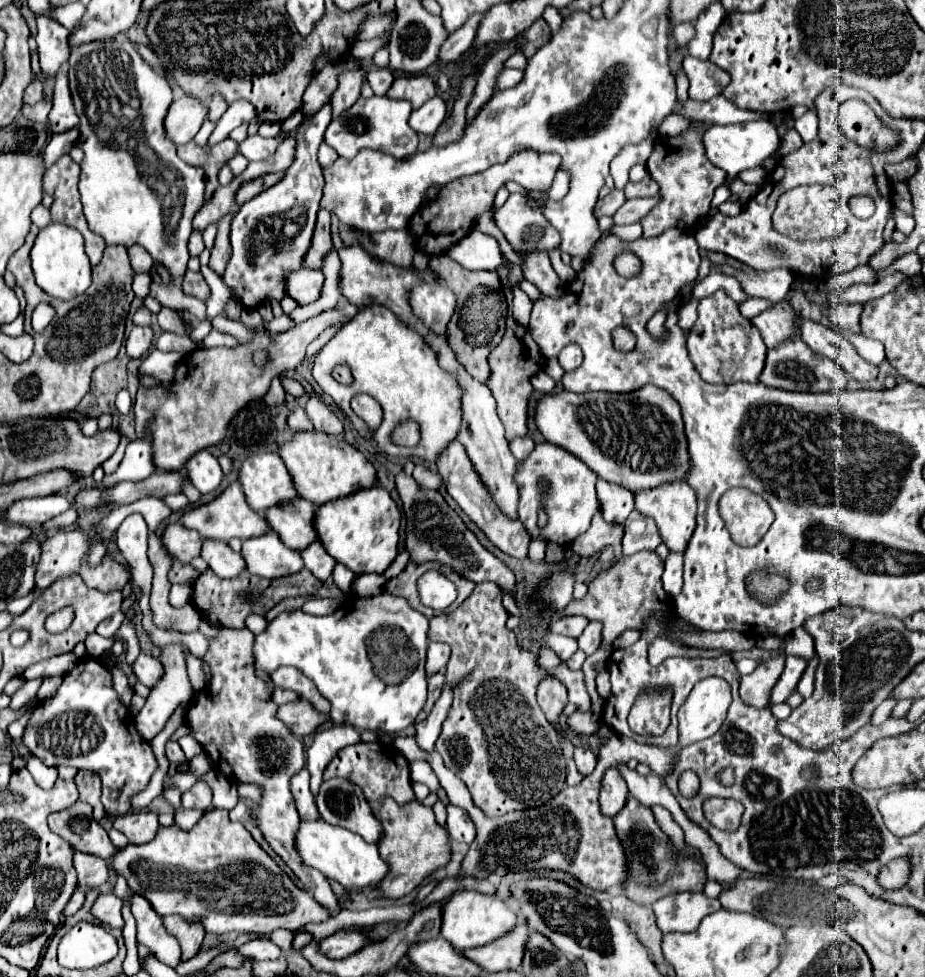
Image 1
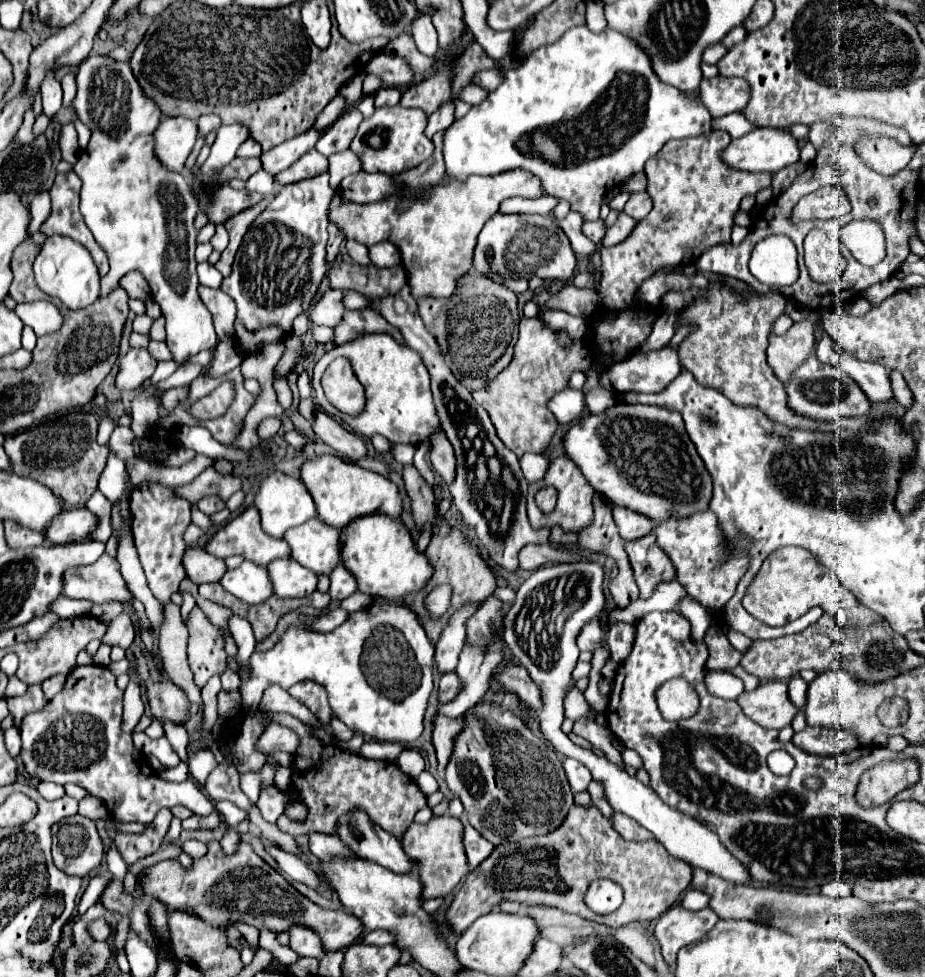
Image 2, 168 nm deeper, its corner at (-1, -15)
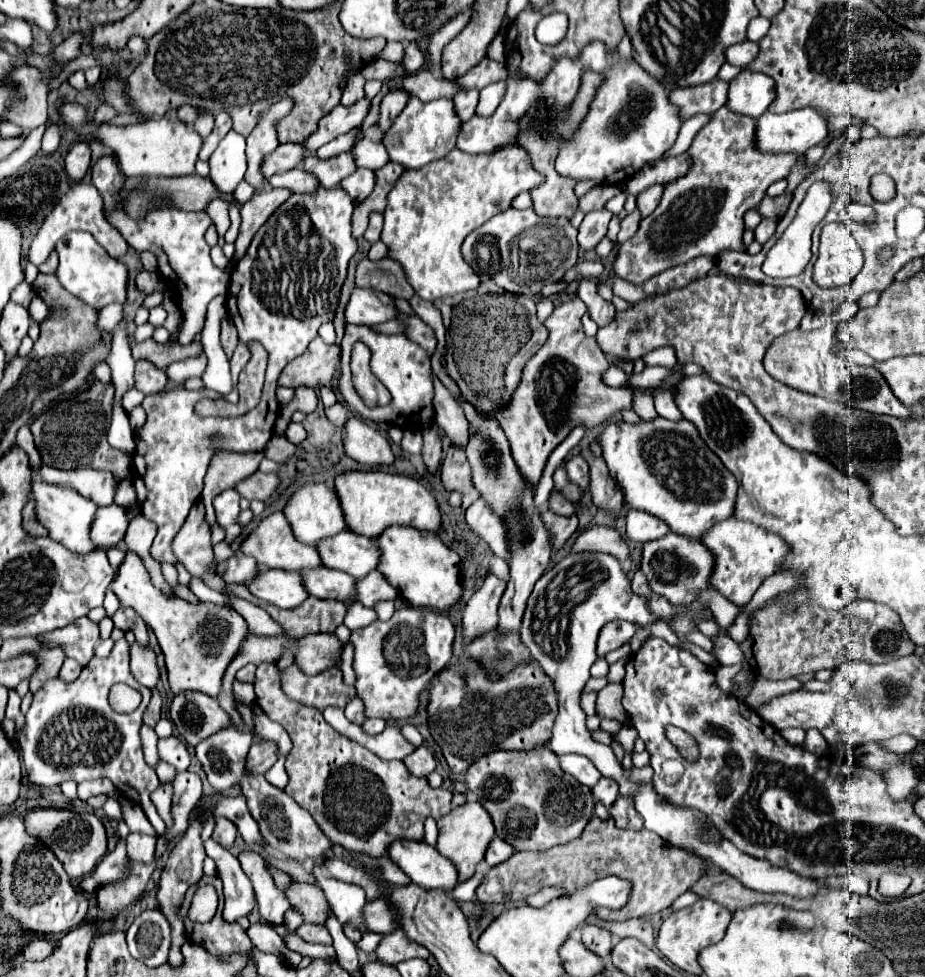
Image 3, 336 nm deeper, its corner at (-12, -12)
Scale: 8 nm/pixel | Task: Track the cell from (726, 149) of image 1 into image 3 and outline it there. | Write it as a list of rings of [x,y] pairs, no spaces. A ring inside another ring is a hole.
[[[796,109],[788,113],[770,113],[766,111],[762,117],[756,119],[756,149],[760,153],[796,153],[804,155],[810,147],[828,139],[826,119],[816,109]]]

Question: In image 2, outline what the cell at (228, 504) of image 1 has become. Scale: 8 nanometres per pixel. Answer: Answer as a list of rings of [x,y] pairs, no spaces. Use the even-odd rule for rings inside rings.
[[[249,506],[243,514],[239,514],[235,520],[231,520],[225,528],[221,528],[213,540],[207,544],[205,548],[209,554],[217,556],[217,558],[229,558],[229,556],[245,556],[245,560],[259,564],[259,566],[267,566],[269,562],[277,560],[277,558],[287,558],[289,556],[289,544],[285,540],[277,540],[269,534],[263,532],[261,528],[261,518],[259,518],[259,510],[255,506]]]

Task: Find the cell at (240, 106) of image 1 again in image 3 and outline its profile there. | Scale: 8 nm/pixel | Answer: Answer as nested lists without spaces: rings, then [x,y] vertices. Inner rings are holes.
[[[230,131],[210,157],[210,179],[220,191],[234,191],[246,173],[246,141]]]

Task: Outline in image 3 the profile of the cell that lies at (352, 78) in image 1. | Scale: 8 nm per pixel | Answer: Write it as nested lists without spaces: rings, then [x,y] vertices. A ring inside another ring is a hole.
[[[352,129],[352,131],[344,133],[344,135],[336,137],[336,139],[330,141],[328,145],[322,145],[322,147],[316,151],[316,155],[318,155],[320,159],[328,159],[328,157],[334,157],[334,155],[340,155],[340,153],[350,151],[350,149],[354,147],[356,139],[360,137],[360,131],[362,131],[362,129]]]

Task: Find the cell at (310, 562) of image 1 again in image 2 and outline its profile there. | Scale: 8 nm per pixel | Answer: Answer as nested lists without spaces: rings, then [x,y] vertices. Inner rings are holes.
[[[345,566],[333,570],[331,588],[329,588],[329,594],[331,594],[333,600],[345,600],[355,590],[357,590],[357,578]]]

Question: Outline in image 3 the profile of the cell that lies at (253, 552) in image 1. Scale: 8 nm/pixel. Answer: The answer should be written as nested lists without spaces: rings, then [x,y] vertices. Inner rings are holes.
[[[326,567],[316,569],[304,569],[300,571],[300,577],[304,579],[304,589],[308,595],[320,597],[320,599],[346,599],[354,597],[354,577],[342,571],[332,571]]]

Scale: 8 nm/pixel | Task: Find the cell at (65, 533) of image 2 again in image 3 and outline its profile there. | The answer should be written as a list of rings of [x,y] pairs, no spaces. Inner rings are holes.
[[[108,505],[108,507],[100,507],[96,511],[96,521],[92,521],[92,529],[90,529],[90,537],[98,547],[112,547],[118,545],[124,539],[126,533],[126,511],[120,505]]]

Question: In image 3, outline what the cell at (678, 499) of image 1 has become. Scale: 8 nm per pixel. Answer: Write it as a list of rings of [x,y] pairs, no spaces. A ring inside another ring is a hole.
[[[728,517],[716,523],[700,537],[700,543],[714,555],[710,587],[720,591],[738,607],[744,607],[752,599],[762,581],[780,567],[780,561],[788,551],[786,543],[778,535],[736,517]]]

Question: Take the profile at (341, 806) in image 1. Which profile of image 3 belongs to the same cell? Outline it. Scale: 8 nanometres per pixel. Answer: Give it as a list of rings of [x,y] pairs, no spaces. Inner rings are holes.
[[[392,841],[388,857],[424,889],[454,889],[456,867],[424,841]]]

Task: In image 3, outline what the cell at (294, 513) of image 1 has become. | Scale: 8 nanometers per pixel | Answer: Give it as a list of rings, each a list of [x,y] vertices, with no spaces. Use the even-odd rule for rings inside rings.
[[[352,531],[336,533],[336,537],[328,537],[328,541],[320,541],[320,545],[314,545],[322,565],[328,569],[338,569],[354,579],[364,579],[370,571],[378,567],[380,551],[376,541],[362,535],[356,535]]]

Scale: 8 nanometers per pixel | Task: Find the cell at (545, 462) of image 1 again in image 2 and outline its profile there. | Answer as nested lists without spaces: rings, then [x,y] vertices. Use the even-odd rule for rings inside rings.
[[[559,456],[551,462],[547,474],[543,480],[529,484],[529,496],[527,496],[527,514],[529,514],[529,522],[533,524],[533,528],[553,528],[553,524],[561,524],[561,528],[565,528],[565,532],[575,530],[579,532],[583,526],[591,524],[593,520],[593,506],[591,506],[591,498],[593,498],[595,490],[591,488],[591,484],[585,480],[585,476],[581,474],[581,470],[577,468],[577,464],[567,458],[567,456]],[[543,486],[555,486],[559,492],[559,500],[557,500],[557,510],[553,510],[551,514],[543,514],[537,512],[537,504],[535,504],[535,494],[543,488]]]

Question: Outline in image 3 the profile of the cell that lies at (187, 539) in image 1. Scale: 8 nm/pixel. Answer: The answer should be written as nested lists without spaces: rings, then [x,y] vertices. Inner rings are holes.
[[[230,557],[226,561],[220,561],[216,565],[216,573],[226,583],[246,583],[250,581],[258,571],[258,563],[252,557]]]

